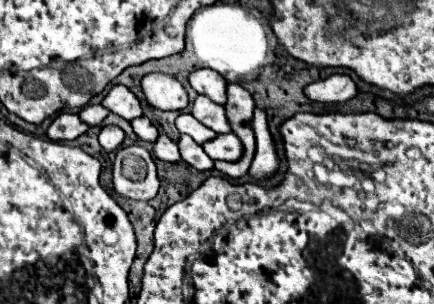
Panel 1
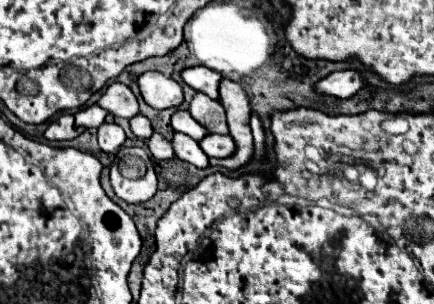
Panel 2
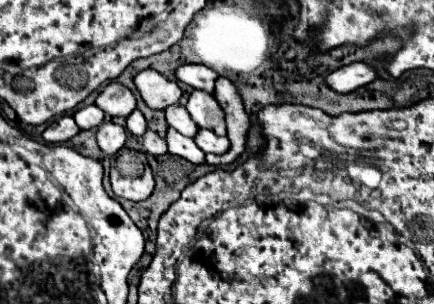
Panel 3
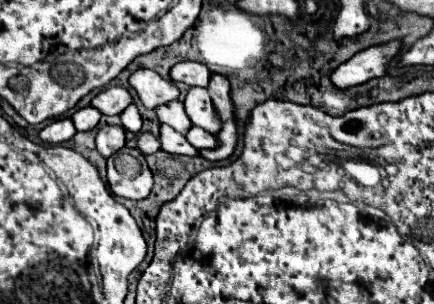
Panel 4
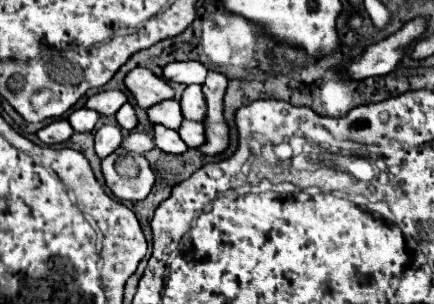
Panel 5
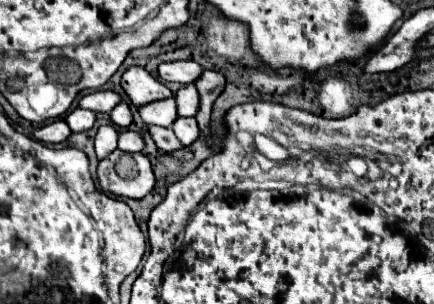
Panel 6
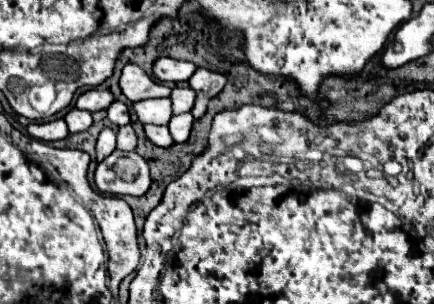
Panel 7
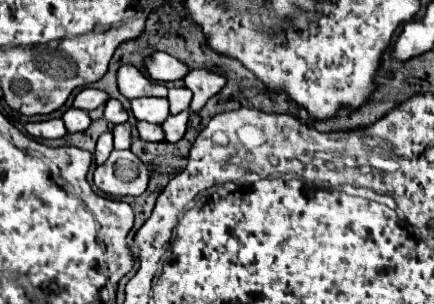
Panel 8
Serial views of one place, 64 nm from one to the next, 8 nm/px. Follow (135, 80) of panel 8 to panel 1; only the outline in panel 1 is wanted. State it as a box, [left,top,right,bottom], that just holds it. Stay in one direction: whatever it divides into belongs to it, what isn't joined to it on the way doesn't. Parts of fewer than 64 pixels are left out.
[142,74,188,110]

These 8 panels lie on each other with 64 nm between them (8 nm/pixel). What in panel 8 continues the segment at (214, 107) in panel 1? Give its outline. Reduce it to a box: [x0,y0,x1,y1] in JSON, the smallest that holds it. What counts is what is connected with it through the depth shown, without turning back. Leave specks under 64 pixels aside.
[168,88,192,114]

